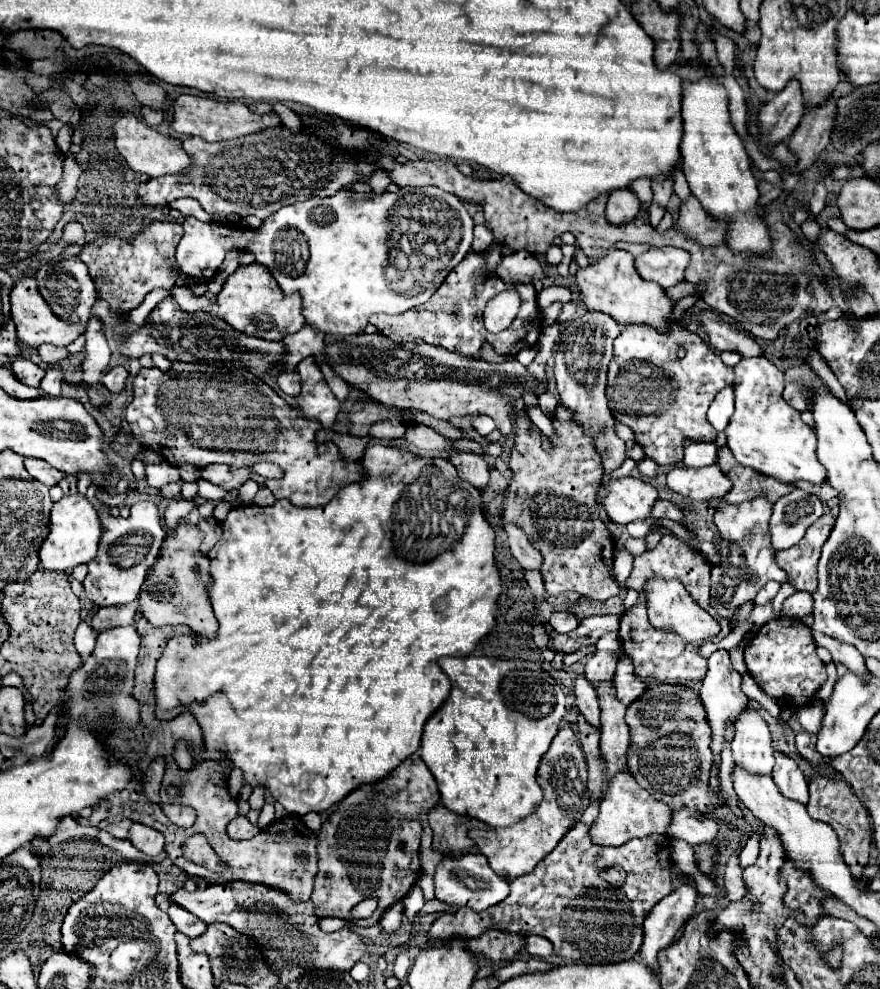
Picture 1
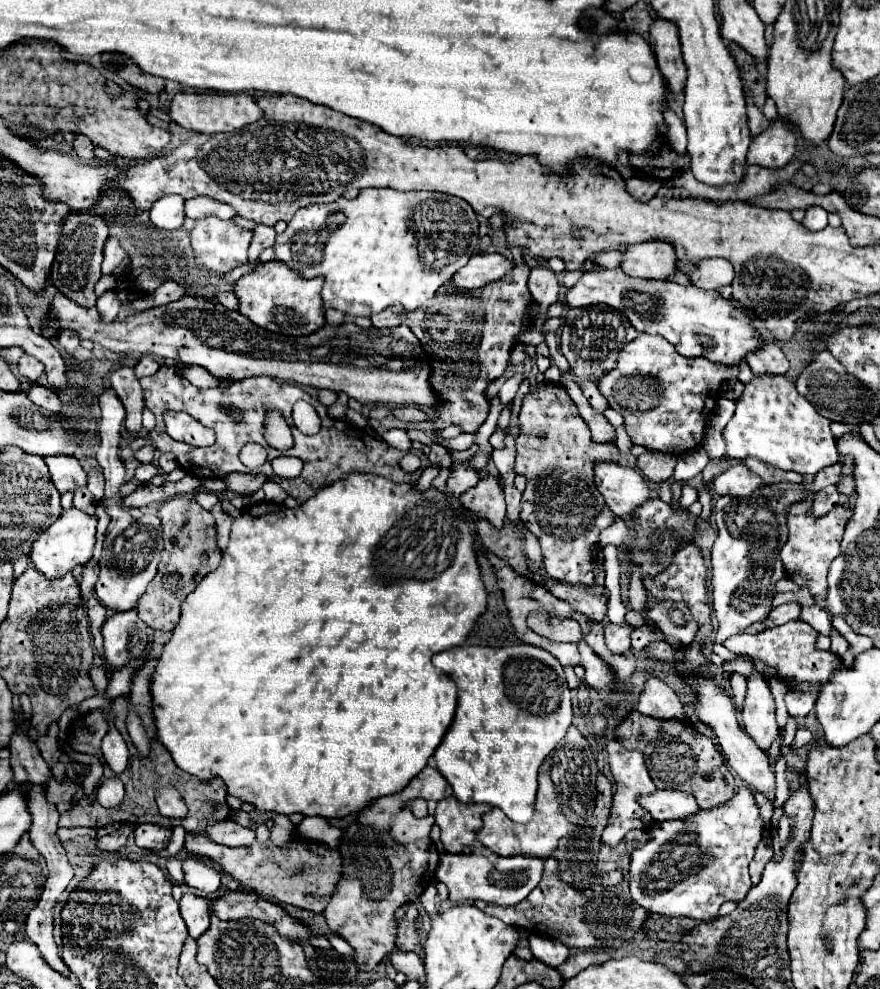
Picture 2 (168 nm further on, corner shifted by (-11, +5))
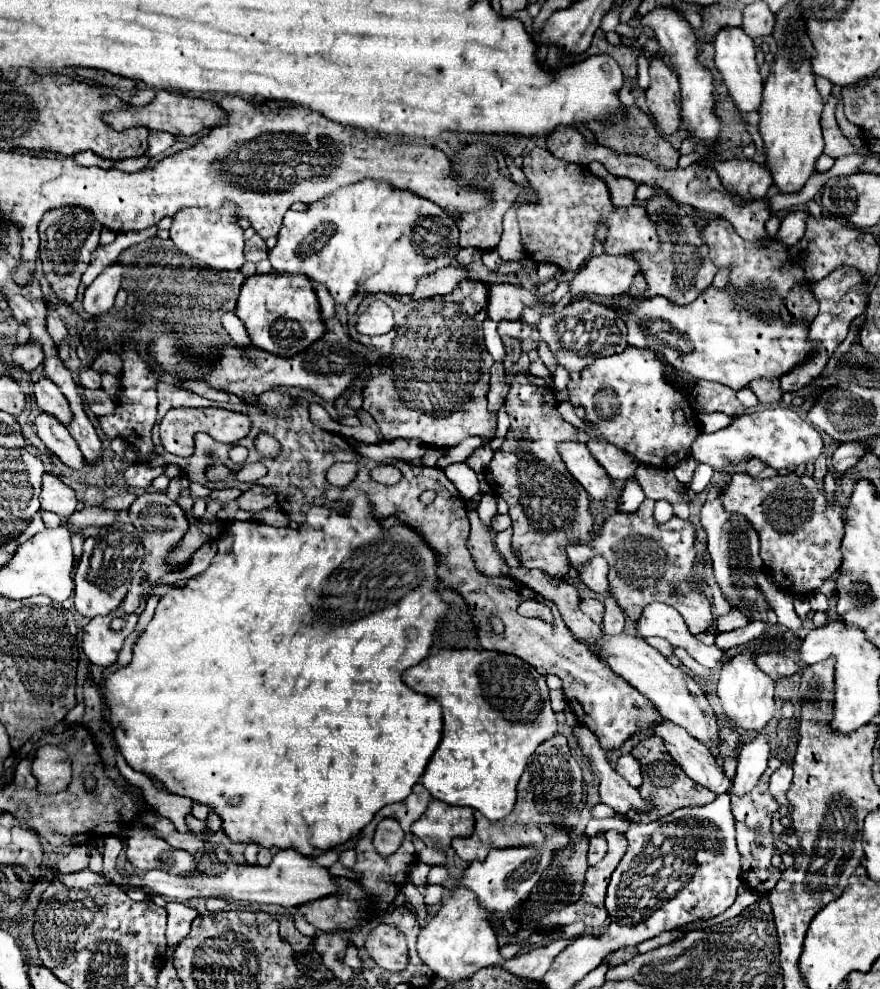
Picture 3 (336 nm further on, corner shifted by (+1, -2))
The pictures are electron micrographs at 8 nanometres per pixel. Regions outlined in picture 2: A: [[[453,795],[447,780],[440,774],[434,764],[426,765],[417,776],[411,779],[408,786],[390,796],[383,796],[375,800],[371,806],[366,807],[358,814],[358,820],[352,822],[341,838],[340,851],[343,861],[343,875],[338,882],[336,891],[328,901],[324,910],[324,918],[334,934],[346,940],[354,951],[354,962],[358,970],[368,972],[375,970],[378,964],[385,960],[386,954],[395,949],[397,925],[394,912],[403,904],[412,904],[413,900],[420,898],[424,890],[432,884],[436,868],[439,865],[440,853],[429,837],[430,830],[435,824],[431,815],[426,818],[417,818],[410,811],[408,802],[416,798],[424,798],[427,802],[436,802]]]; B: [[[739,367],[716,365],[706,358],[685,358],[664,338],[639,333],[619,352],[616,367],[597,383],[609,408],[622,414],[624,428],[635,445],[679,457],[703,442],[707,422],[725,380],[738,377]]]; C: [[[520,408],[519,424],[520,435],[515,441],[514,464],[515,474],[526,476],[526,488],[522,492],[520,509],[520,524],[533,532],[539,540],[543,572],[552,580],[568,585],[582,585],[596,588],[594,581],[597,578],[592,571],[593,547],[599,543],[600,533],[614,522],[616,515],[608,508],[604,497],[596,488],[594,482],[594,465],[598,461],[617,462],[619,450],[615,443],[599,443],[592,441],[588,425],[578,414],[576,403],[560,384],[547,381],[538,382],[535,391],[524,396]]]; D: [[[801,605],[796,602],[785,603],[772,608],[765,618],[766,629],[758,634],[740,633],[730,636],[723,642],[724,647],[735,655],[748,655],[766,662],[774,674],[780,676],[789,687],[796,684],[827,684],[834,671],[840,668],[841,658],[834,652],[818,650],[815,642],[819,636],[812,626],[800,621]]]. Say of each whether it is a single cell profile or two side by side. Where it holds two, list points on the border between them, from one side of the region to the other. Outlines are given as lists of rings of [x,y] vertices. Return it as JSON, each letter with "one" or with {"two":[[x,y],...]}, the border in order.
{"A":"one","B":"one","C":"one","D":{"two":[[798,619],[792,619],[782,625],[766,629]]}}

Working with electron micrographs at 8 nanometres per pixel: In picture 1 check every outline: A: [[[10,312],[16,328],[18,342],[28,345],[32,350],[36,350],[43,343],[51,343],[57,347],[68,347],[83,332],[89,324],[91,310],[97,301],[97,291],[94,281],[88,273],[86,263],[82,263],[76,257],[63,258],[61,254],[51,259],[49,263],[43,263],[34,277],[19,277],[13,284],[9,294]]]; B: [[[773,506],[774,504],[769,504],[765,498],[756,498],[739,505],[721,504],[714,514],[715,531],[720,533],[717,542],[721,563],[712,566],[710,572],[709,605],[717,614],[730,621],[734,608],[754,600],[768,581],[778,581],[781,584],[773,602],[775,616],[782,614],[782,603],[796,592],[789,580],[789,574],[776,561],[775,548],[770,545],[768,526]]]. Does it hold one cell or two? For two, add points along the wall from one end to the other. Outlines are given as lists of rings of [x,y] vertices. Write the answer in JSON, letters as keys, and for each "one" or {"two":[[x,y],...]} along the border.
{"A":{"two":[[35,278],[38,293],[59,318],[69,323],[78,323],[85,326]]},"B":"one"}

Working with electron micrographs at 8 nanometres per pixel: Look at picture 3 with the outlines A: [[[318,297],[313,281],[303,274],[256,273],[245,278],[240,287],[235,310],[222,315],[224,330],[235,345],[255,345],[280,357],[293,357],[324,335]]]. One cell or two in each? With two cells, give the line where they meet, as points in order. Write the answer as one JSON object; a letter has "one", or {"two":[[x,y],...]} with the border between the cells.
{"A":{"two":[[235,310],[236,316],[244,325],[247,336],[253,344]]}}

